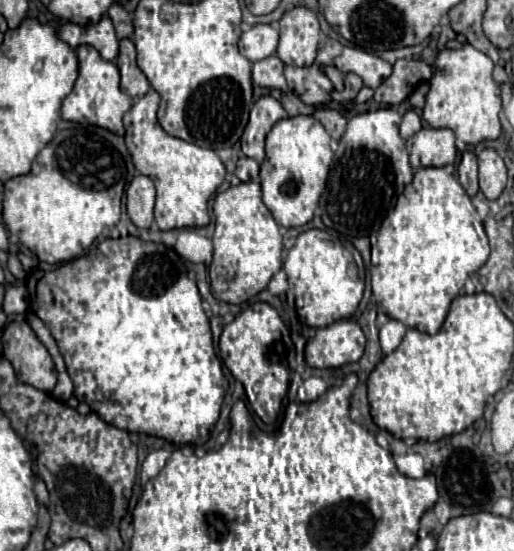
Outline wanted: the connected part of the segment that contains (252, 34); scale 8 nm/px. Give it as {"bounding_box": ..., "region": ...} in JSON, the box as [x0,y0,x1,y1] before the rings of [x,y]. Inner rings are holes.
{"bounding_box":[238,24,278,62],"region":[[[256,24],[240,36],[238,46],[240,54],[246,56],[250,62],[264,60],[276,52],[278,30],[274,30],[270,24]]]}

